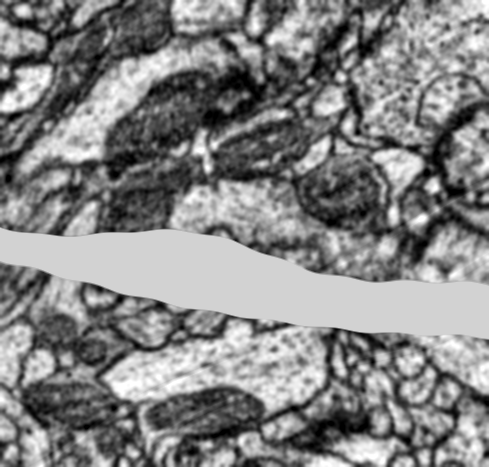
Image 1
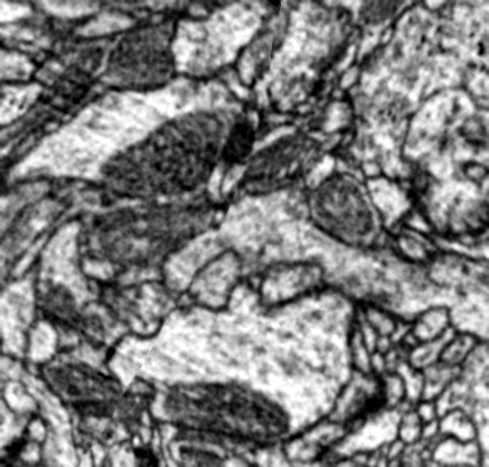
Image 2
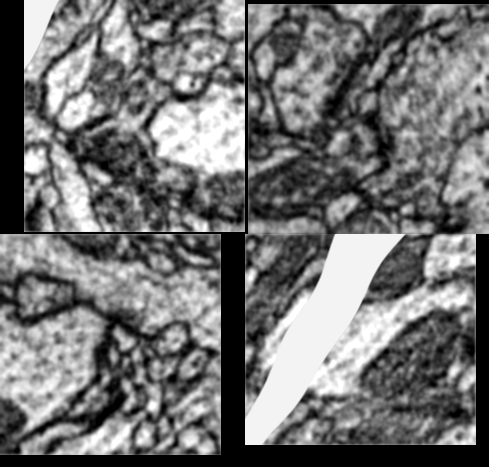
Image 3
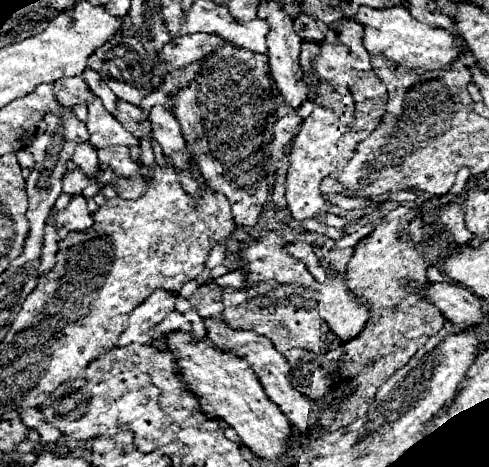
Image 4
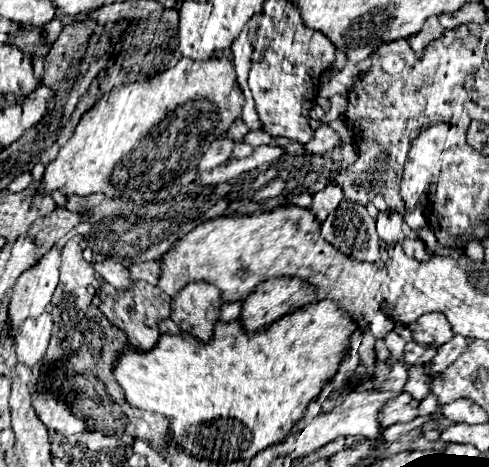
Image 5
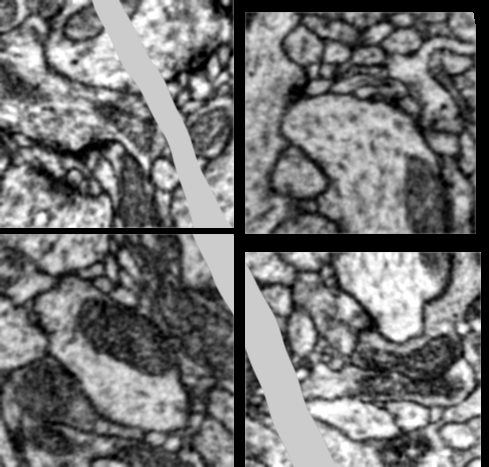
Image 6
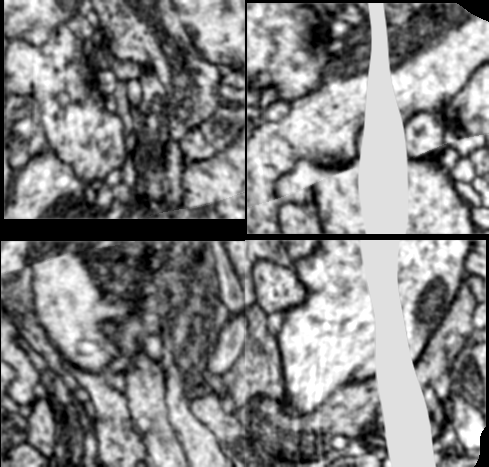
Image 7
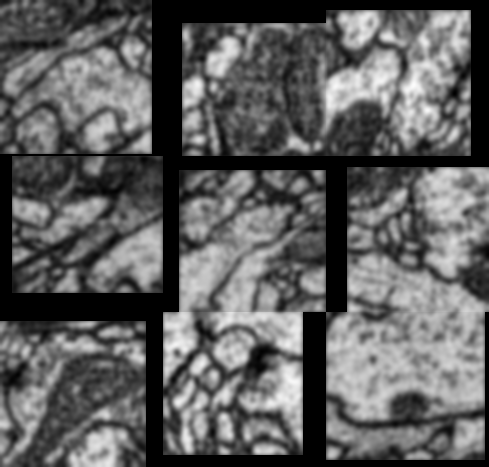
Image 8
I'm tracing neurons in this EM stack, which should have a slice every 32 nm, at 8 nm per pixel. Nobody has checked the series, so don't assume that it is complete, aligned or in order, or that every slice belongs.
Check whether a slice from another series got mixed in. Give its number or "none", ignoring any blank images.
4

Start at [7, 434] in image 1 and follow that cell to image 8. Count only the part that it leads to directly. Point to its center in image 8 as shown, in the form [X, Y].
[189, 93]

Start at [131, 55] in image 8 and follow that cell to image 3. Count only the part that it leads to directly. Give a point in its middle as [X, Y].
[340, 208]

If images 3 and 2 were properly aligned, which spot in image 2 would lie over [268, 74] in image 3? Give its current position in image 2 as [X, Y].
[249, 82]

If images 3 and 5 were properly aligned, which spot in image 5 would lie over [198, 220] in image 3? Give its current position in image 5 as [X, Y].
[165, 463]

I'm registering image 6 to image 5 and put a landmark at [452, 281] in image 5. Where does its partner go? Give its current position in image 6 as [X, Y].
[250, 38]

